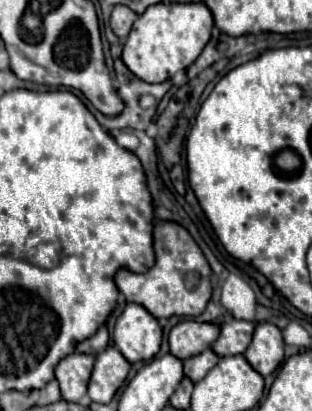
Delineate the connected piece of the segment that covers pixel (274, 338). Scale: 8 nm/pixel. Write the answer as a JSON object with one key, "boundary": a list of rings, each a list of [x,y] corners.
{"boundary":[[[259,323],[253,333],[253,341],[245,351],[245,359],[259,371],[259,375],[271,375],[283,361],[283,335],[271,323]]]}

